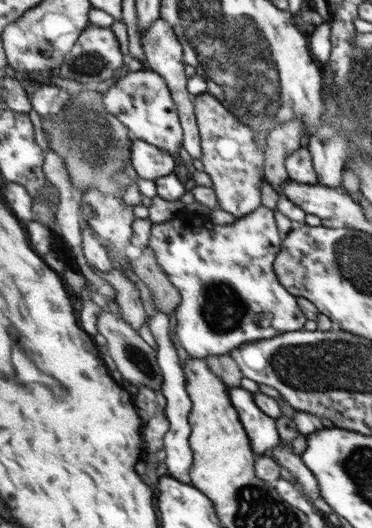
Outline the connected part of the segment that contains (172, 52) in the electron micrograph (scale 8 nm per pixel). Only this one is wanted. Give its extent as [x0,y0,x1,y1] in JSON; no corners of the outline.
[139,17,202,160]

